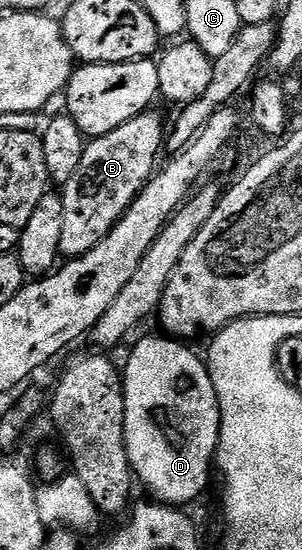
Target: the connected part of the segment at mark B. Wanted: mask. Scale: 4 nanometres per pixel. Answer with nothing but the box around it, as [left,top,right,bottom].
[59,109,165,260]

